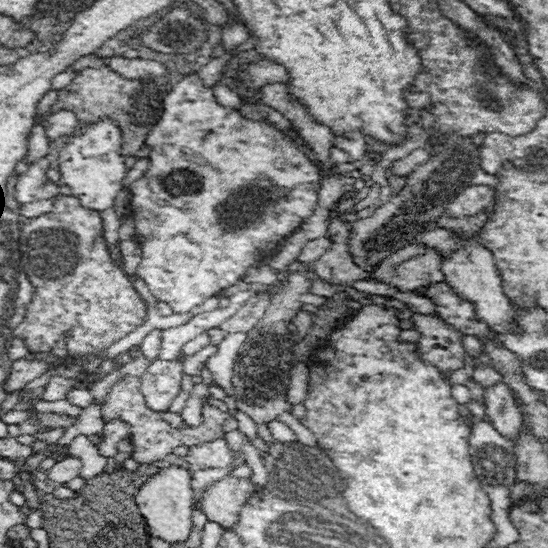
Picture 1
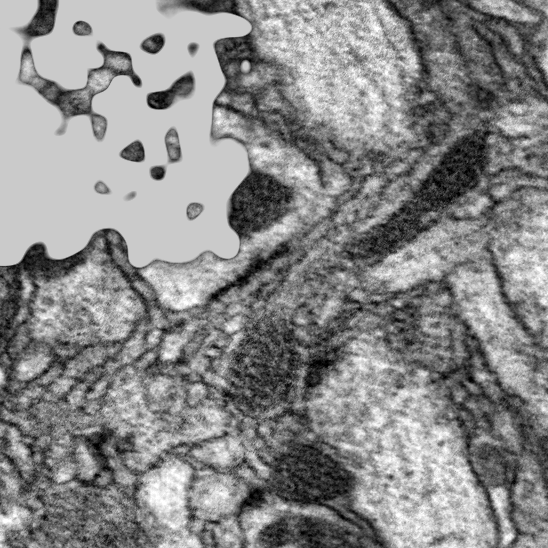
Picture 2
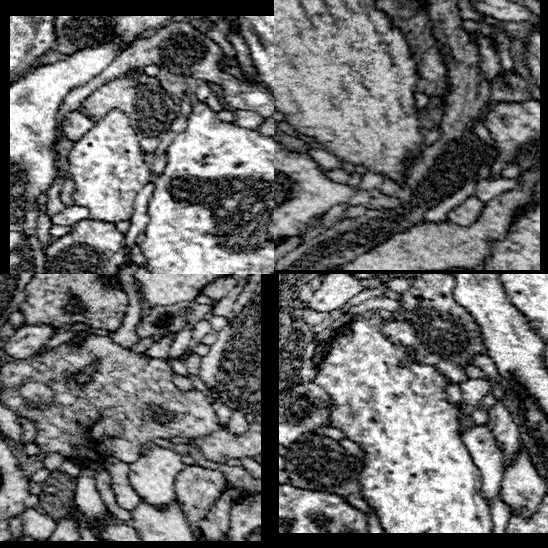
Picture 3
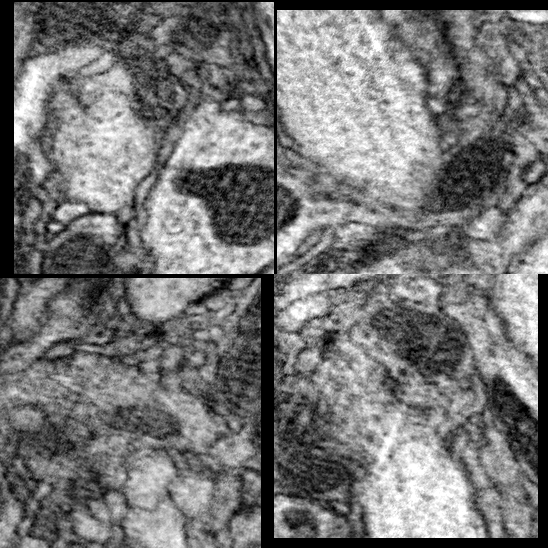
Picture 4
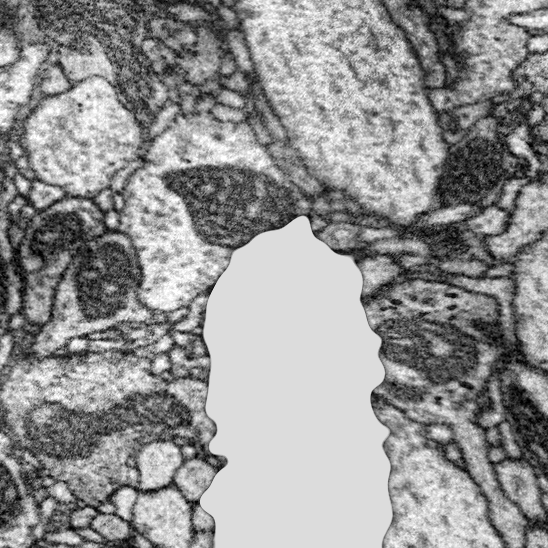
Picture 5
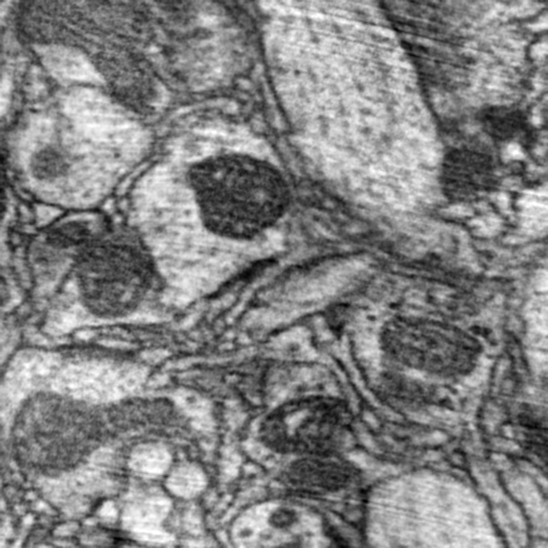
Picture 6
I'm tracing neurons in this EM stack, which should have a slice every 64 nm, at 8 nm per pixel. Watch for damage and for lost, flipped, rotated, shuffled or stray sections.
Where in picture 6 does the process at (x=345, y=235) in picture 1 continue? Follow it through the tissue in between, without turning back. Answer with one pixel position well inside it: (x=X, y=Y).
(x=297, y=344)

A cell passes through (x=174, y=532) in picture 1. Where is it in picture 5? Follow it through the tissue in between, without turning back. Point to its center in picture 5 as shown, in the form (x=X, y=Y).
(x=158, y=462)

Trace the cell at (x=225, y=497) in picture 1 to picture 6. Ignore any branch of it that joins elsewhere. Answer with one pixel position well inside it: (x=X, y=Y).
(x=187, y=479)

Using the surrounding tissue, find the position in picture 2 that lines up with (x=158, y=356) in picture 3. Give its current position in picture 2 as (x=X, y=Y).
(x=169, y=362)

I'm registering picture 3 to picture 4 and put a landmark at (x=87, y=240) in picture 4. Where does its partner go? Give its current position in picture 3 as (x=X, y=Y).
(x=90, y=245)

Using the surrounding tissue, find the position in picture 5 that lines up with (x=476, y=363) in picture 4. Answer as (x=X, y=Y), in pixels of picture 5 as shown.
(x=491, y=370)

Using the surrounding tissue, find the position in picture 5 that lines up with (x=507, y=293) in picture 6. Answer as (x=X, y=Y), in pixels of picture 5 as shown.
(x=509, y=290)

